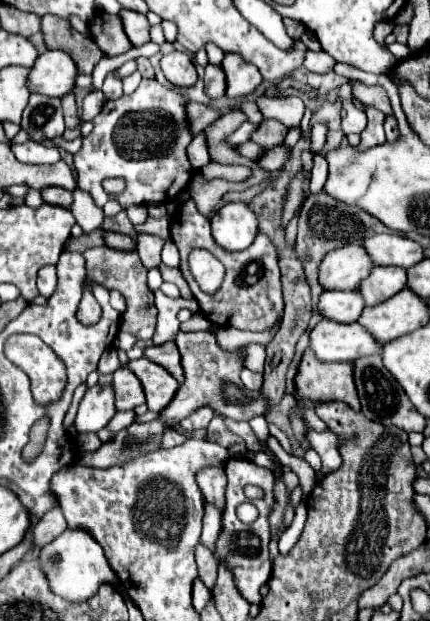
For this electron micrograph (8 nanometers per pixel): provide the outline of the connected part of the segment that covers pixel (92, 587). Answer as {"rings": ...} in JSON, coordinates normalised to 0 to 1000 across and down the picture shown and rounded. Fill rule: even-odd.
{"rings":[[[153,852],[140,865],[130,865],[116,878],[107,878],[88,894],[93,913],[107,923],[107,932],[121,945],[121,952],[158,968],[191,971],[214,961],[214,955],[228,952],[237,936],[270,936],[270,926],[260,923],[251,900],[233,878],[191,852]]]}

